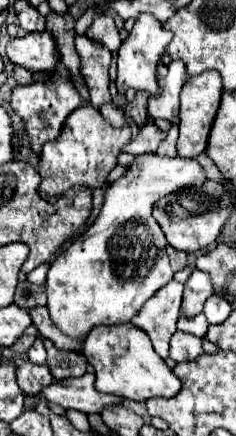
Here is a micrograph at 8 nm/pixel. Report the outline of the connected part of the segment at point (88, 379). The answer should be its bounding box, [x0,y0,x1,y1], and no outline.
[40,372,122,414]

